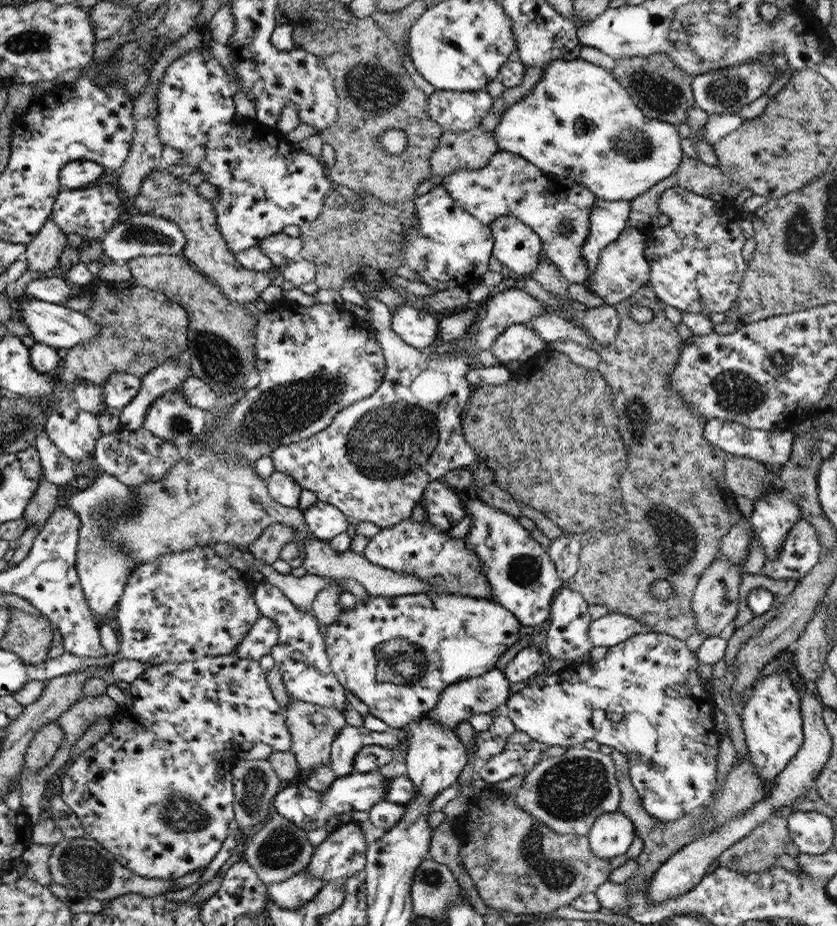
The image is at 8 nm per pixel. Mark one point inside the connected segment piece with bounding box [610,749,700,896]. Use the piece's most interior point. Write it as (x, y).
(660, 840)

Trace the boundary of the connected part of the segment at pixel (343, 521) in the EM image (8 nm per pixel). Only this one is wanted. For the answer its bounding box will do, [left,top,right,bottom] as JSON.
[302,500,349,542]

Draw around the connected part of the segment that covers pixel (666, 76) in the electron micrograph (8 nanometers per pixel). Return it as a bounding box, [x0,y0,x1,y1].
[609,56,694,125]

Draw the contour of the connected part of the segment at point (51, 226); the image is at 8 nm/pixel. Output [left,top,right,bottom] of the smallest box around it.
[23,216,66,277]

